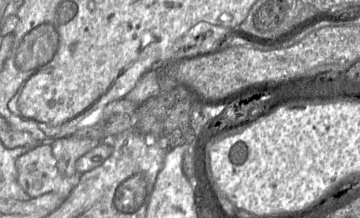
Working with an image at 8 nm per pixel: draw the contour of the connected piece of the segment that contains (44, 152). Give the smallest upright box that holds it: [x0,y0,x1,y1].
[16,142,80,197]

